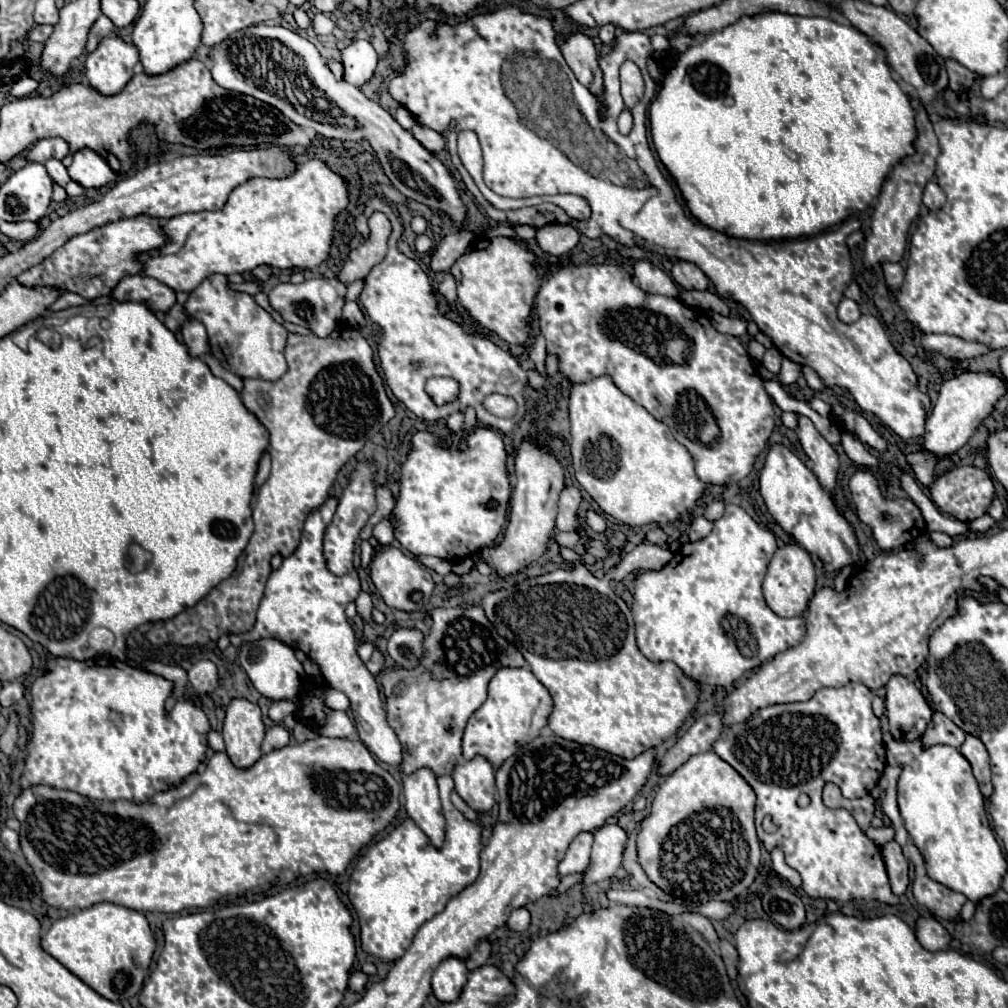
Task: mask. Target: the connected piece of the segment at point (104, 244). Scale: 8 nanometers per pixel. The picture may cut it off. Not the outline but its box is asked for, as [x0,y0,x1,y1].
[17,215,165,299]

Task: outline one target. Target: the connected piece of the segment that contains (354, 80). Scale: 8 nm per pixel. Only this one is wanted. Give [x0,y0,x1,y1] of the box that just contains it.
[341,39,377,87]

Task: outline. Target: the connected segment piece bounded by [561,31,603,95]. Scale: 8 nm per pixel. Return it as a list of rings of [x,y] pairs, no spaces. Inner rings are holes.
[[[573,31],[561,43],[561,53],[575,77],[579,79],[579,83],[583,83],[587,89],[599,95],[603,89],[603,75],[597,63],[597,51],[593,41],[585,33]]]

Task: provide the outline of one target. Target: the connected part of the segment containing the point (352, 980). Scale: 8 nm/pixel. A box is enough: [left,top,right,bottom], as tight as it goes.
[349,971,369,993]

